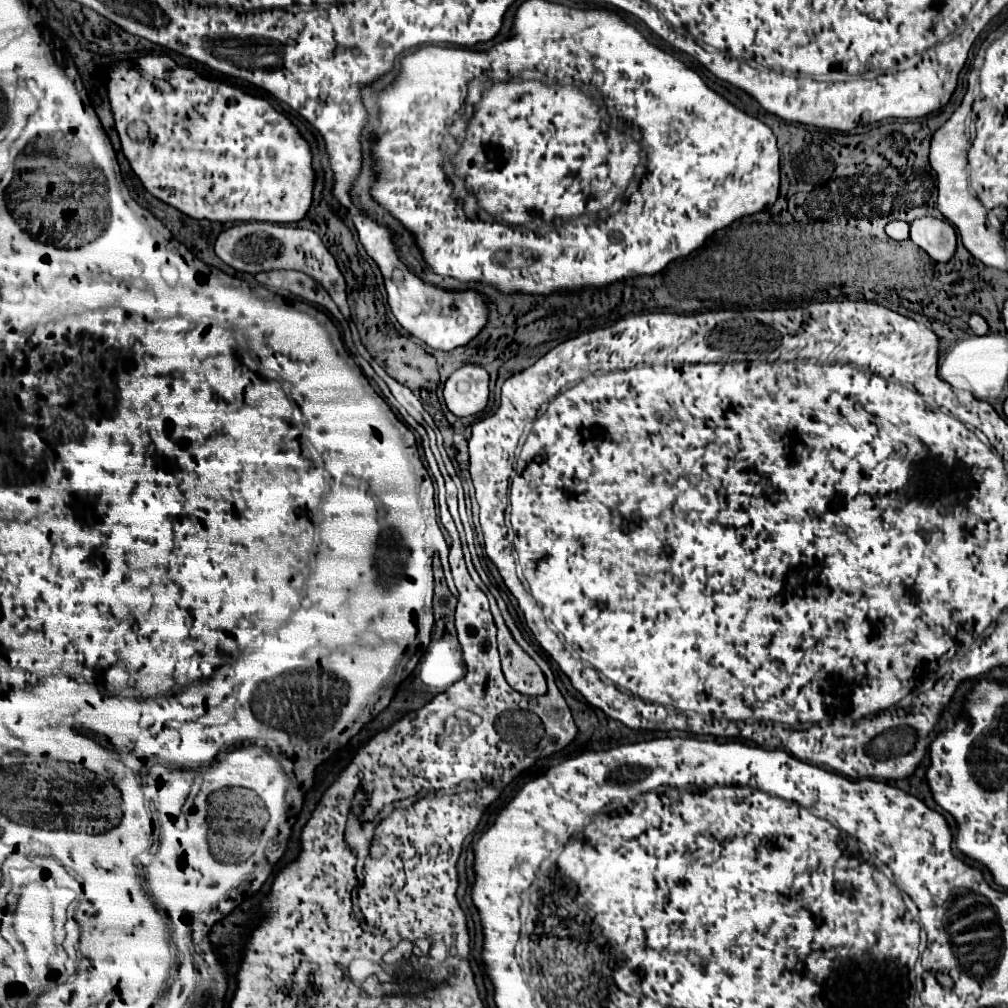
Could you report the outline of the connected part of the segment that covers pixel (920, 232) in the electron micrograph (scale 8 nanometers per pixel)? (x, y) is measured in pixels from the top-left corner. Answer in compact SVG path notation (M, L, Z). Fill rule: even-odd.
M932 216L918 218L910 224L910 240L936 262L948 262L956 250L954 228L946 220Z

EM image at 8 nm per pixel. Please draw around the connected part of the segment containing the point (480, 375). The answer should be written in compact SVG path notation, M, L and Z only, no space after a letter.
M462 366L444 384L444 400L454 416L474 416L488 404L488 372L482 366Z

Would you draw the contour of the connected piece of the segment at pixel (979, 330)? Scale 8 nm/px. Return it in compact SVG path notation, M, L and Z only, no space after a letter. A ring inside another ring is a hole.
M970 314L968 326L970 326L970 330L972 330L976 336L988 332L988 324L986 324L986 320L984 320L982 316L978 316L978 314Z

